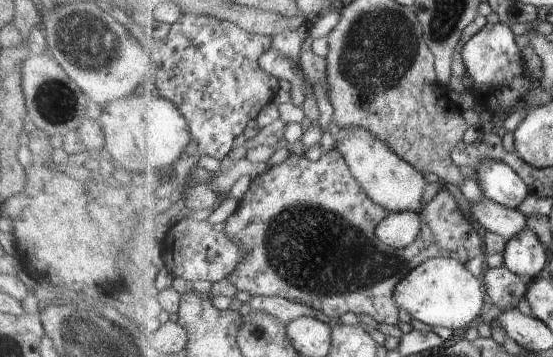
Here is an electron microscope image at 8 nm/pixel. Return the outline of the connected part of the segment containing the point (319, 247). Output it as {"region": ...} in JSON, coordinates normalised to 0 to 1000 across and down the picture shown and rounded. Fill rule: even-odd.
{"region":[[[604,412],[591,431],[586,431],[577,448],[557,445],[553,431],[535,434],[523,431],[523,437],[508,457],[485,468],[483,482],[474,490],[463,493],[454,504],[452,524],[439,555],[430,566],[430,577],[423,597],[414,605],[407,622],[407,650],[410,661],[425,675],[441,703],[441,725],[430,739],[430,748],[423,756],[423,765],[412,779],[412,784],[434,815],[447,815],[458,832],[468,829],[510,829],[528,843],[541,843],[542,849],[559,854],[573,868],[591,877],[599,891],[615,888],[622,882],[626,871],[637,871],[640,880],[662,877],[669,882],[684,905],[698,905],[705,910],[720,910],[720,866],[722,849],[714,835],[716,801],[758,742],[763,742],[769,731],[781,723],[821,723],[825,731],[843,737],[857,720],[873,720],[879,711],[877,681],[872,678],[872,664],[864,658],[861,636],[839,613],[835,591],[828,580],[832,560],[826,552],[825,535],[816,532],[808,521],[797,521],[787,549],[774,569],[763,580],[759,608],[763,608],[763,647],[752,667],[749,681],[741,681],[732,695],[711,695],[702,683],[694,683],[693,675],[680,658],[678,641],[682,630],[702,608],[707,594],[698,585],[685,566],[678,566],[664,541],[656,532],[656,524],[649,515],[649,507],[637,490],[635,473],[629,468],[626,443]]]}

